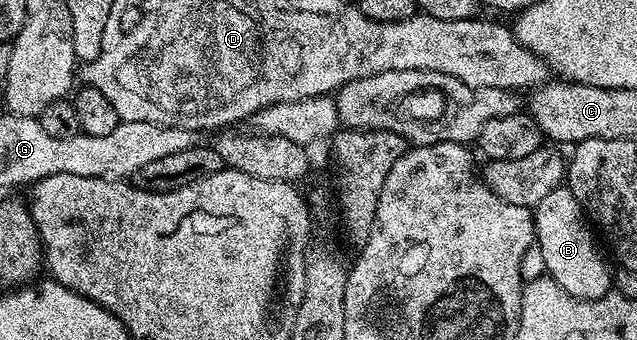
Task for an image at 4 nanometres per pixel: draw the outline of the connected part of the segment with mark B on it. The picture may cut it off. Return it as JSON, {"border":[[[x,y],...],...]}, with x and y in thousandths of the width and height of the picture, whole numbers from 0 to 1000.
{"border":[[[889,544],[868,556],[868,568],[862,568],[862,579],[856,579],[856,591],[849,591],[837,612],[837,629],[840,638],[840,715],[843,738],[846,726],[848,756],[852,759],[851,794],[863,809],[868,826],[874,826],[874,838],[881,838],[881,850],[887,850],[887,862],[907,879],[942,879],[945,868],[951,868],[954,856],[961,853],[962,785],[953,776],[951,756],[940,741],[940,726],[934,718],[932,697],[928,694],[929,671],[918,641],[915,606],[909,600],[906,579],[900,579],[900,568]]]}

